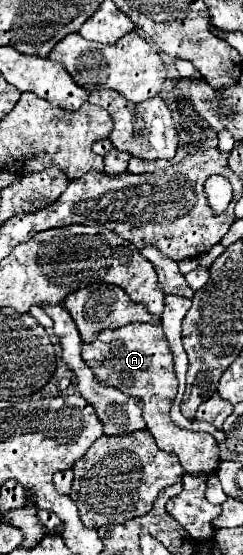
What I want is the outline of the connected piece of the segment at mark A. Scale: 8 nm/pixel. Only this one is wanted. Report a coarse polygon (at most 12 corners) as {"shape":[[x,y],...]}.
{"shape":[[160,325],[82,345],[96,377],[136,395],[156,445],[188,475],[220,461],[210,433],[170,421],[174,363]]}

